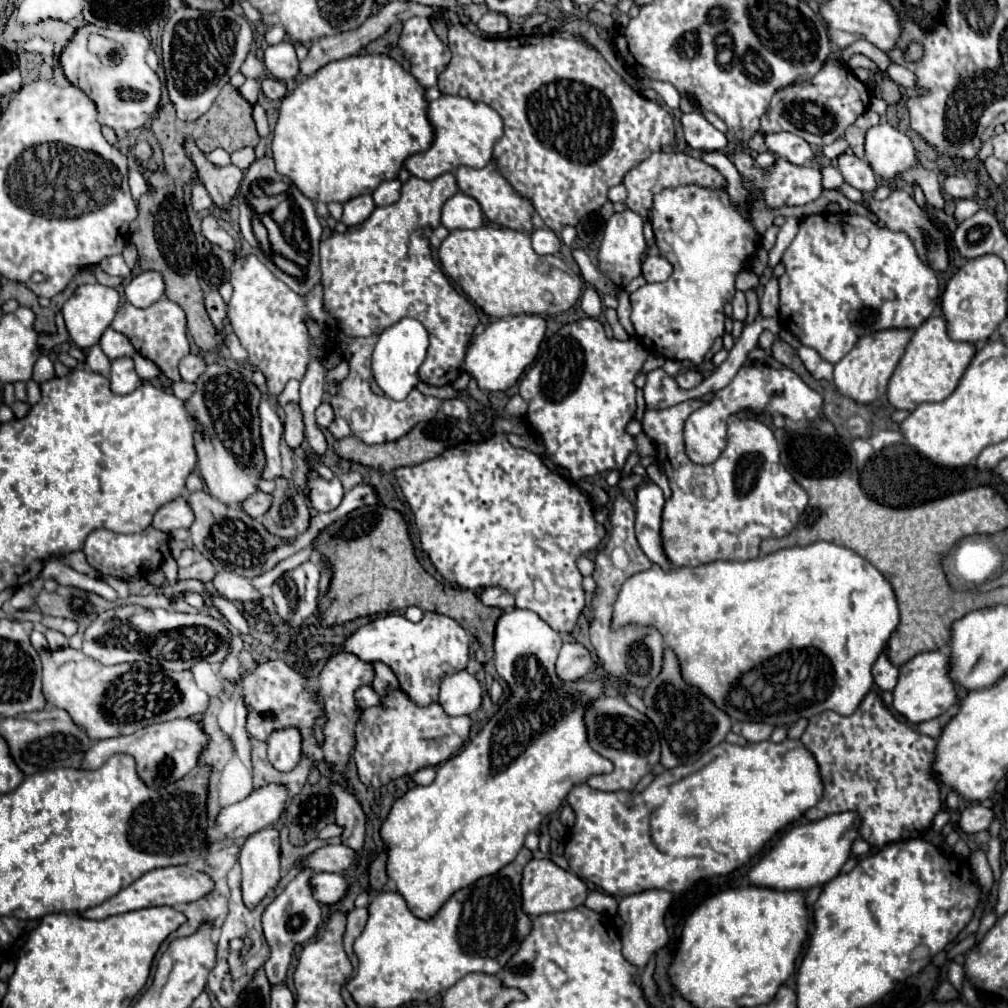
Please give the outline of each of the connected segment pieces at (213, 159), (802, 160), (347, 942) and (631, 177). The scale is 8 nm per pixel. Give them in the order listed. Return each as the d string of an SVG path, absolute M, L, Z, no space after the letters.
M221 148L209 152L209 154L207 154L207 160L209 160L213 166L217 166L217 168L221 168L221 166L229 166L229 164L231 164L229 154L227 154L225 150L221 150Z
M791 132L767 134L767 136L765 136L765 142L767 142L767 148L769 148L775 156L781 156L781 158L789 160L791 164L797 164L797 166L809 164L809 162L813 162L813 158L815 158L813 148L811 148L805 140L801 140L799 136L791 134Z
M355 908L347 916L347 930L345 930L345 936L343 936L343 946L345 946L345 952L351 961L354 971L357 970L358 959L353 948L351 948L351 944L361 934L365 922L367 922L367 908Z
M655 152L647 160L643 160L639 166L635 166L623 180L623 186L629 192L627 198L627 208L637 212L644 222L644 237L647 246L653 246L653 228L651 225L651 208L653 208L653 196L665 188L675 188L675 186L689 186L695 184L699 188L713 188L713 190L727 190L727 180L723 178L721 172L717 172L713 166L707 166L701 160L695 160L683 152Z

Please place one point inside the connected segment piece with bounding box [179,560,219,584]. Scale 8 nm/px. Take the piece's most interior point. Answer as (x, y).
(200, 570)

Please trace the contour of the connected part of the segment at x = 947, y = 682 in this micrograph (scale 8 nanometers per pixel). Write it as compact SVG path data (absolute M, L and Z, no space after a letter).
M941 650L923 652L899 668L899 682L893 690L893 706L911 724L933 720L957 702L957 686L949 676L949 656Z

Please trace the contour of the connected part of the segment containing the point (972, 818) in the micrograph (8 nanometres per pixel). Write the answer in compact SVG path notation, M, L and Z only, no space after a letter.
M971 804L969 808L965 808L961 812L961 818L959 818L959 826L963 832L967 834L975 834L975 832L981 832L981 830L987 830L993 822L993 810L983 806L983 804Z

